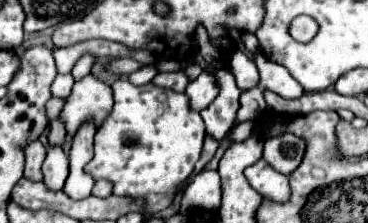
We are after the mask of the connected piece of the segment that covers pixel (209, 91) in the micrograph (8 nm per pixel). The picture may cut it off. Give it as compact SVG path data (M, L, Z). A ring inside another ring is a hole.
M202 71L198 79L190 81L186 95L190 97L190 105L196 111L202 111L206 105L210 105L214 101L214 95L218 95L218 81L214 73Z

